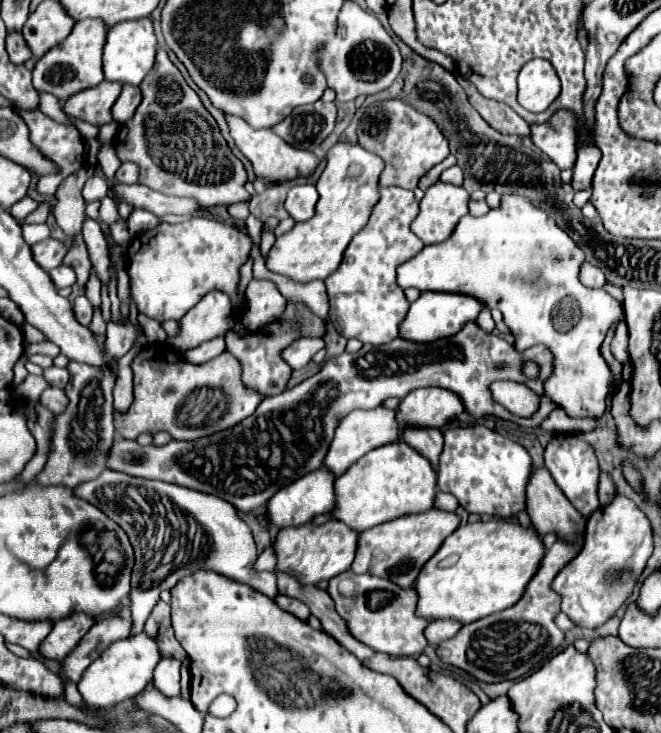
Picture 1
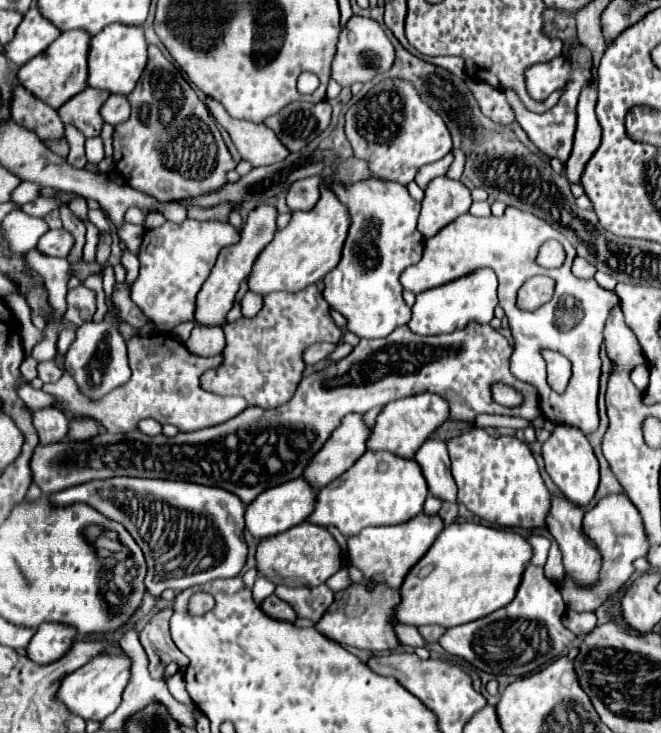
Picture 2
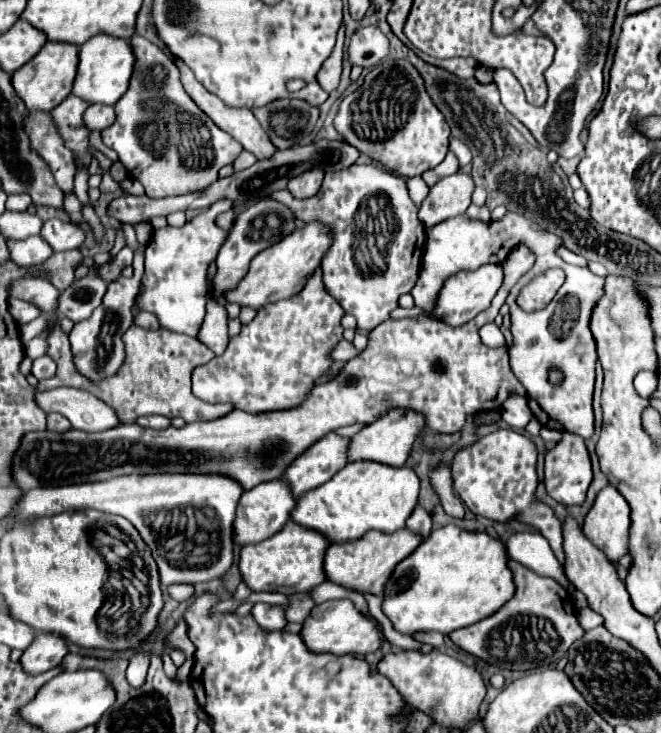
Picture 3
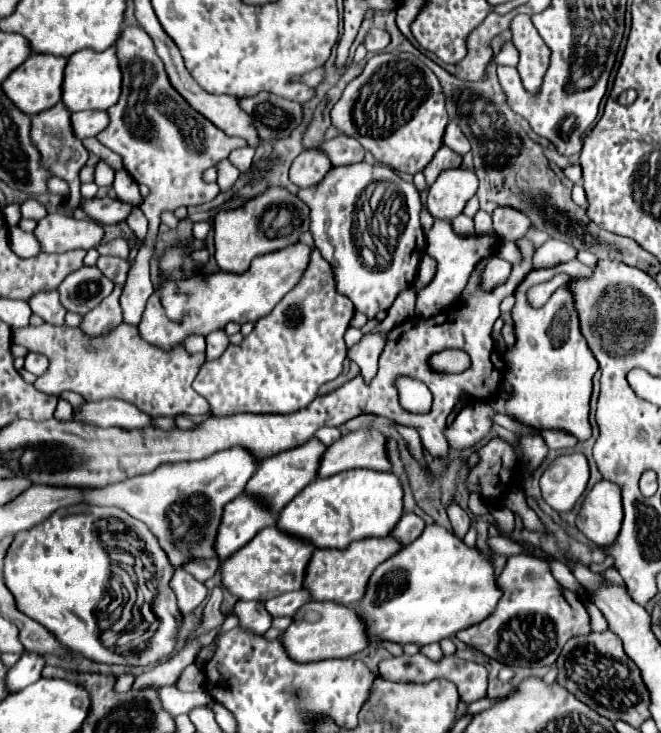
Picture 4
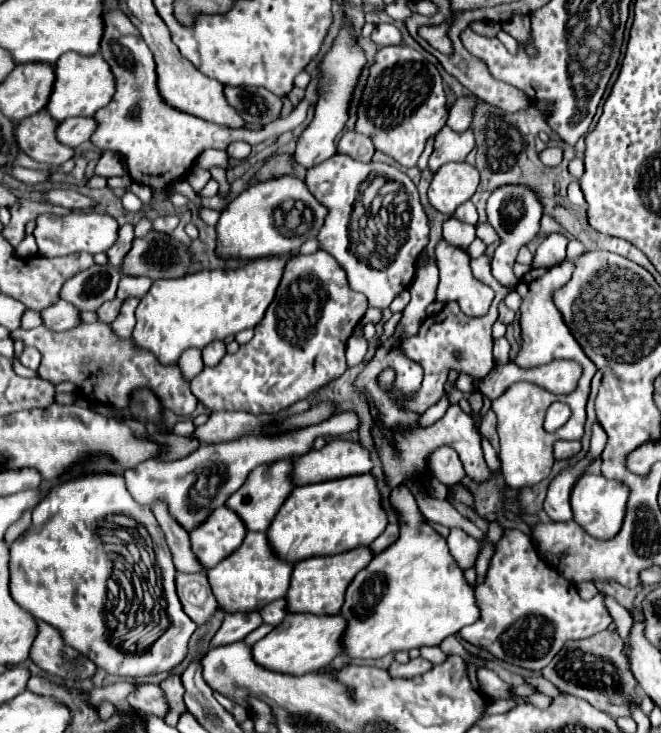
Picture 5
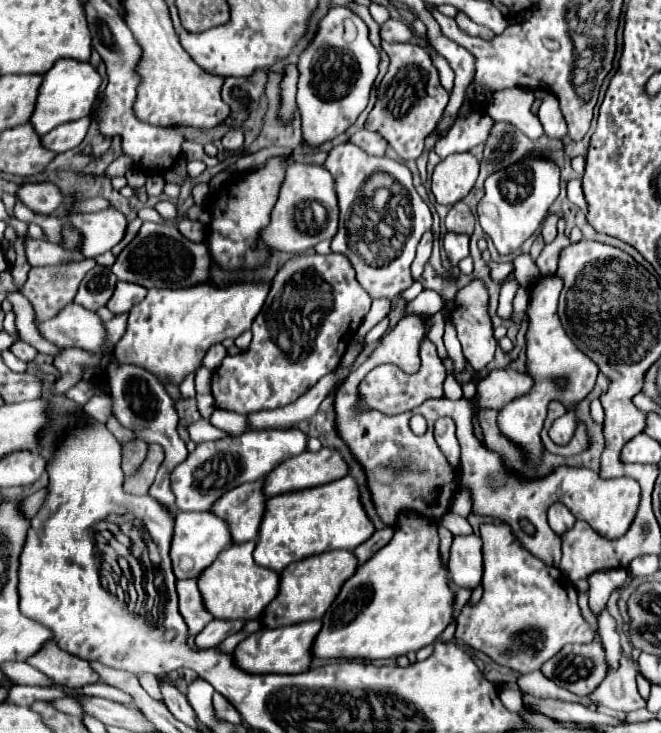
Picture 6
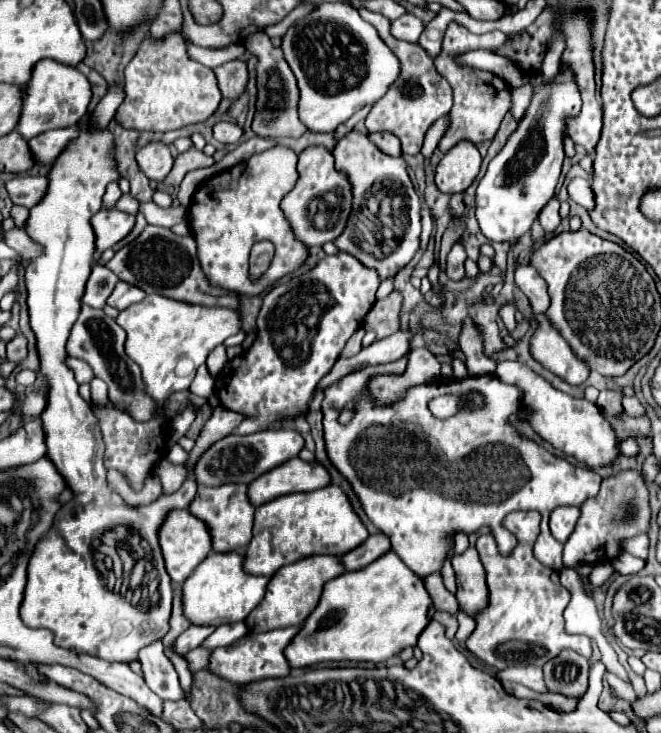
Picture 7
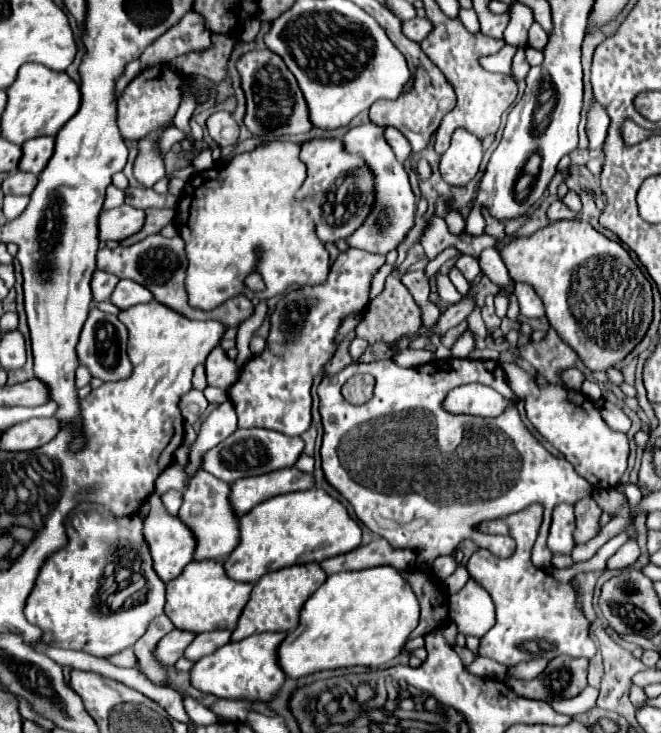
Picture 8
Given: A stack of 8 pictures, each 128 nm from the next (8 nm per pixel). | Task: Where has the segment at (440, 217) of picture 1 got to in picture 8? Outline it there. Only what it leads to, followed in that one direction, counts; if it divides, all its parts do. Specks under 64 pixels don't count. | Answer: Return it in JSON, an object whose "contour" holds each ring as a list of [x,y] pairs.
{"contour":[[[460,128],[452,134],[452,144],[440,158],[440,174],[450,186],[466,186],[478,174],[480,162],[480,140],[468,130]]]}

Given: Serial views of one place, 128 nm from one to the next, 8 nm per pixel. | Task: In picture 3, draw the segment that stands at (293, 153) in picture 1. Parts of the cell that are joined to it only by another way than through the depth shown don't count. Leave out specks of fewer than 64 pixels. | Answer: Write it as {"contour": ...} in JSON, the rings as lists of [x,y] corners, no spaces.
{"contour":[[[174,58],[174,62],[176,62],[176,66],[180,68],[180,78],[182,78],[182,84],[184,84],[184,88],[186,88],[186,92],[188,92],[188,96],[200,106],[200,110],[204,110],[224,132],[228,132],[234,140],[238,140],[240,144],[242,144],[242,148],[244,150],[248,150],[248,152],[252,152],[258,160],[264,160],[264,158],[270,158],[274,152],[276,152],[276,146],[270,142],[270,138],[268,138],[268,134],[262,130],[262,126],[260,126],[260,122],[254,118],[254,114],[250,112],[250,110],[242,110],[242,108],[228,108],[220,98],[216,98],[214,94],[210,94],[196,78],[194,78],[194,74],[192,74],[192,70],[186,66],[186,64],[182,64],[182,60],[180,58]]]}

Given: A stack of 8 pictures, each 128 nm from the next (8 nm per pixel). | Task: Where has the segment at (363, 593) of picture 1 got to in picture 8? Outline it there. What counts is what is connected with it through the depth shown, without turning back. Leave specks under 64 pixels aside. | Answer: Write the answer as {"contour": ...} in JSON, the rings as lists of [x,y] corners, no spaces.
{"contour":[[[264,632],[256,636],[248,636],[240,642],[228,642],[224,648],[218,648],[212,656],[204,656],[192,668],[192,684],[208,694],[220,698],[248,698],[248,700],[272,700],[278,688],[284,684],[286,676],[280,670],[276,650],[280,642],[286,638],[284,632]]]}

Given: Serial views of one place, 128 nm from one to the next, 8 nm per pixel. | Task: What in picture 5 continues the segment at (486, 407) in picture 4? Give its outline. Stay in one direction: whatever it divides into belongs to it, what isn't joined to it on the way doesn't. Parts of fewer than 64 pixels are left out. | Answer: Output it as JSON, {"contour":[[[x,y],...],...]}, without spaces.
{"contour":[[[454,404],[454,406],[450,406],[446,410],[444,420],[438,420],[436,424],[432,424],[428,428],[412,428],[406,434],[398,434],[394,430],[396,446],[400,450],[400,456],[396,456],[392,444],[382,438],[382,432],[378,428],[374,430],[374,436],[376,436],[376,446],[380,450],[380,458],[382,458],[382,464],[384,464],[384,470],[388,474],[388,482],[390,482],[392,488],[400,486],[400,480],[404,480],[404,472],[418,472],[418,474],[422,474],[426,470],[428,456],[438,446],[450,446],[450,448],[454,448],[458,452],[458,456],[460,456],[466,475],[472,480],[480,483],[486,479],[484,478],[484,474],[482,474],[482,435],[474,425],[473,418],[468,416],[458,404]]]}

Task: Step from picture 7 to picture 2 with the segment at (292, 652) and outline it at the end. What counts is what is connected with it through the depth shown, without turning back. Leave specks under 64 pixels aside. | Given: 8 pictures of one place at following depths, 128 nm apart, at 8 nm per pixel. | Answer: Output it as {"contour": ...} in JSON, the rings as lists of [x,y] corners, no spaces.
{"contour":[[[460,522],[446,526],[444,534],[436,538],[436,542],[426,552],[426,556],[404,578],[404,584],[400,588],[402,604],[396,616],[402,624],[412,624],[412,626],[438,624],[444,628],[452,628],[464,622],[472,622],[476,618],[484,618],[514,600],[524,568],[528,566],[530,558],[532,558],[532,546],[524,536],[516,532],[496,530],[478,522]]]}

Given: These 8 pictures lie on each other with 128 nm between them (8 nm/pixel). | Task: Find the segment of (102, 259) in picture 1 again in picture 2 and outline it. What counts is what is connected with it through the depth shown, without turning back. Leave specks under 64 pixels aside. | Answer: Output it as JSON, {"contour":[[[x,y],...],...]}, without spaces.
{"contour":[[[84,198],[72,200],[72,202],[68,204],[68,208],[70,208],[82,222],[88,222],[88,208],[86,208],[86,200],[84,200]]]}

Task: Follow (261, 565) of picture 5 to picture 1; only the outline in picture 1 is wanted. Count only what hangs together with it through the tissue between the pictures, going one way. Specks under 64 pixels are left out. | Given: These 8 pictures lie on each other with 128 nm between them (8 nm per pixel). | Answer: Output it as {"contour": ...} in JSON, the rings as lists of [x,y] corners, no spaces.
{"contour":[[[328,518],[328,522],[316,526],[316,524],[304,524],[294,528],[284,528],[276,538],[276,554],[278,554],[278,570],[292,572],[302,584],[316,584],[320,580],[330,580],[332,576],[338,576],[340,572],[350,570],[356,548],[358,548],[358,530],[348,528],[344,522]]]}

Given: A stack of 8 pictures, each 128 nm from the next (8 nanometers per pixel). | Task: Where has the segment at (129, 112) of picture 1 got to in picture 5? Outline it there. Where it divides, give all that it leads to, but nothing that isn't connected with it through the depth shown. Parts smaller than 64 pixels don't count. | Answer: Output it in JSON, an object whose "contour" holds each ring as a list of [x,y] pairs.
{"contour":[[[68,118],[68,120],[60,122],[60,128],[56,130],[56,136],[62,144],[68,144],[68,146],[76,148],[92,136],[96,126],[98,126],[98,122],[92,120],[92,118]]]}

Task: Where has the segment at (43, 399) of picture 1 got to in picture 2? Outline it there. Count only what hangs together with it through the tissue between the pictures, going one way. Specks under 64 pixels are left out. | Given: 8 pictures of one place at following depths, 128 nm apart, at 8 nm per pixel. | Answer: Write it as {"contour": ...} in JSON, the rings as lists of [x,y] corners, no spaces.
{"contour":[[[154,334],[154,336],[132,338],[128,342],[128,364],[132,370],[132,378],[124,386],[112,390],[112,394],[104,396],[104,400],[96,404],[80,396],[76,382],[66,370],[58,382],[44,384],[42,390],[56,400],[54,406],[60,412],[90,414],[96,420],[100,420],[108,428],[108,432],[136,430],[142,418],[154,418],[160,424],[172,424],[180,432],[196,432],[202,428],[218,426],[224,420],[230,420],[238,416],[244,408],[248,408],[248,402],[244,398],[222,398],[218,394],[200,388],[200,376],[210,368],[218,368],[222,364],[222,356],[212,356],[212,358],[192,356],[184,348],[184,344],[172,336]]]}

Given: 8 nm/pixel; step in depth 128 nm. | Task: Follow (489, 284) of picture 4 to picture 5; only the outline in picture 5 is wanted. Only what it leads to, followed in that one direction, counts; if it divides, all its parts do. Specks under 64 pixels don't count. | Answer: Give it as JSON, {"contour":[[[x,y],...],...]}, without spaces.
{"contour":[[[508,186],[508,188],[498,188],[488,200],[488,222],[494,226],[498,234],[502,234],[502,242],[498,244],[492,260],[492,276],[500,280],[504,286],[514,286],[516,276],[512,272],[516,252],[520,250],[526,240],[520,234],[528,234],[528,242],[536,238],[540,230],[540,218],[542,218],[542,204],[536,200],[536,194],[530,188],[518,188],[518,186]]]}

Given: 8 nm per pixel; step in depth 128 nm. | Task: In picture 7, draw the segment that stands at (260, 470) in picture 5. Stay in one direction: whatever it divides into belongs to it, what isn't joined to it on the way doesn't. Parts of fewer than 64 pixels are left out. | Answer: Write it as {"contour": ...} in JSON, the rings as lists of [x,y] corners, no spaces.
{"contour":[[[224,484],[220,488],[200,488],[198,496],[190,504],[190,512],[210,526],[214,538],[214,550],[238,550],[242,552],[252,538],[252,522],[254,522],[254,504],[248,500],[248,484]]]}

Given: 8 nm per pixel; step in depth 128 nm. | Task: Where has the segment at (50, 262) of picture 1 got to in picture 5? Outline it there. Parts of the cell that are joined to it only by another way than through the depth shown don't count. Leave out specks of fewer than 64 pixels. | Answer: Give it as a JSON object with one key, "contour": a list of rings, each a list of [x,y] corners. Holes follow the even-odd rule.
{"contour":[[[70,212],[66,216],[42,214],[36,218],[36,244],[42,256],[68,256],[74,252],[106,252],[118,238],[118,222],[102,212]],[[74,244],[74,248],[72,248]],[[70,246],[70,248],[68,248]],[[44,250],[44,252],[40,252]]]}

